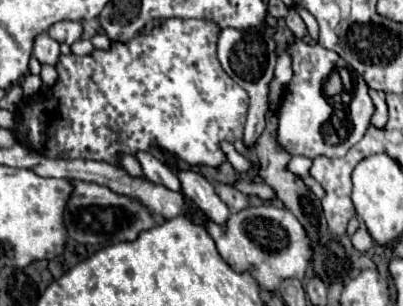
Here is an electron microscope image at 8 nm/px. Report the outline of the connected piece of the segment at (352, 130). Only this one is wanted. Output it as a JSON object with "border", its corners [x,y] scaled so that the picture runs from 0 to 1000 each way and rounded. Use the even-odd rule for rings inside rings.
{"border":[[[732,134],[717,173],[722,173],[722,193],[727,193],[727,252],[712,271],[707,304],[702,304],[702,317],[712,317],[712,330],[697,330],[692,363],[687,363],[687,382],[692,382],[687,467],[717,507],[747,507],[747,513],[767,513],[767,520],[782,520],[792,507],[851,513],[886,461],[896,461],[901,435],[911,428],[911,408],[921,402],[926,337],[911,310],[911,271],[831,167],[816,167],[797,147],[762,147],[752,134]],[[826,252],[841,252],[846,278],[831,297],[831,310],[811,310],[806,271],[821,265]]]}

